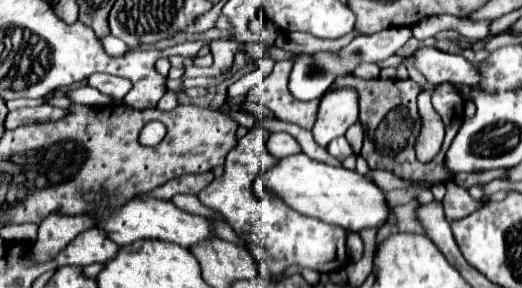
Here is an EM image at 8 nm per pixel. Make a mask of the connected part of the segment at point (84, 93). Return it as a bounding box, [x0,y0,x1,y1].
[67,86,111,106]

